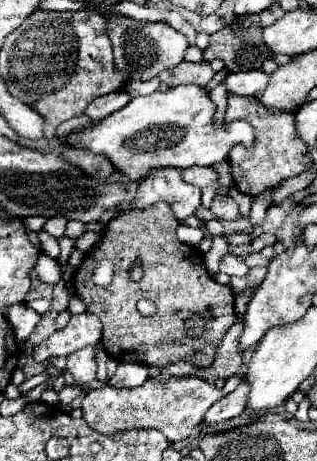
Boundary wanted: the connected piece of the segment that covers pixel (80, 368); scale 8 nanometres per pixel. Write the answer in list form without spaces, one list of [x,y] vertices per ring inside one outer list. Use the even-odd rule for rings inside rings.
[[[95,346],[81,348],[67,356],[67,372],[75,378],[75,384],[85,392],[103,388],[107,382],[97,380],[97,362],[95,362]]]

